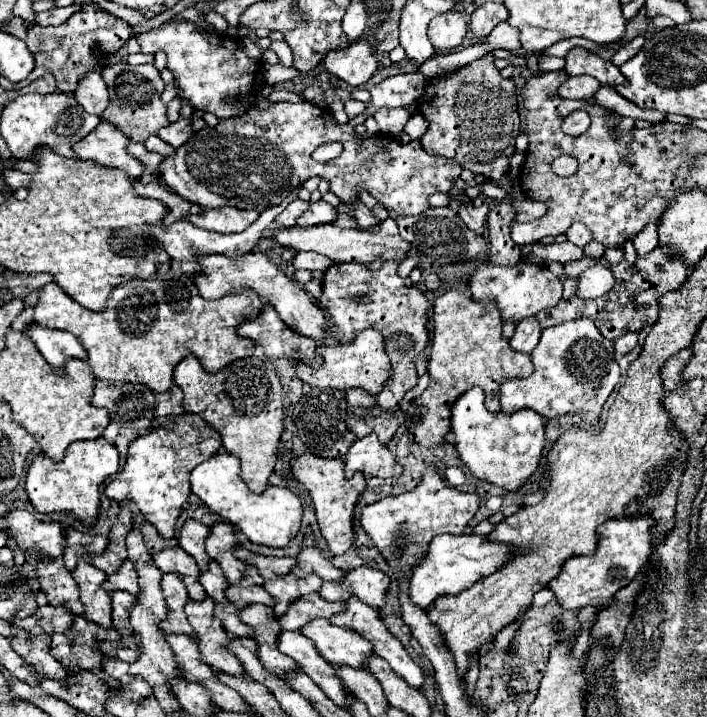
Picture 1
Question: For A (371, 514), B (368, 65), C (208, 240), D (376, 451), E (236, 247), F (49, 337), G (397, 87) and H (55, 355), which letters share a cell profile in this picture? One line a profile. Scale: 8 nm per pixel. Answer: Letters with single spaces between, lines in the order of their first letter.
A
B
C E
D
F H
G

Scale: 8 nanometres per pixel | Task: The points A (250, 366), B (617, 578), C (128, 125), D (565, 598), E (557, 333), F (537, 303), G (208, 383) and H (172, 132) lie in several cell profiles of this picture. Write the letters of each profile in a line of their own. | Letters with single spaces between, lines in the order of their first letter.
A G
B D
C
E
F
H

